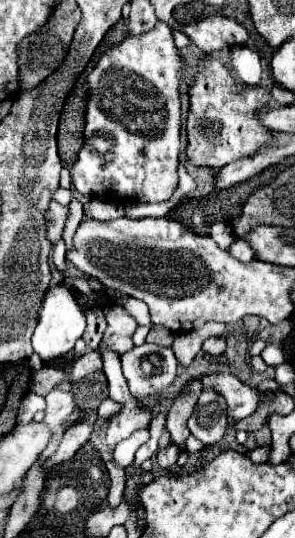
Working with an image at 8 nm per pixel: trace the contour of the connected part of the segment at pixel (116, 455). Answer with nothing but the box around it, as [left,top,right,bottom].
[113,430,149,468]

